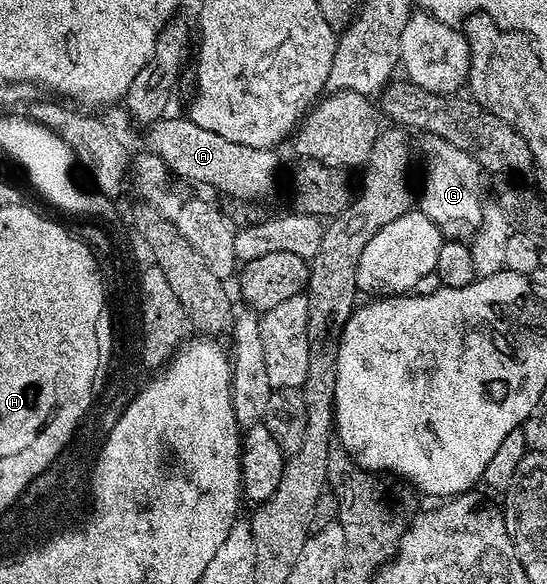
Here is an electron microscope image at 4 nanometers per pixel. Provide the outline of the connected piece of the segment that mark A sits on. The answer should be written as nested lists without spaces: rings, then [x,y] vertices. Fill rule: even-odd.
[[[163,116],[157,122],[149,123],[146,134],[145,149],[151,154],[160,156],[164,164],[172,171],[175,179],[186,182],[199,182],[202,186],[215,186],[222,194],[231,194],[234,198],[266,198],[274,190],[278,182],[278,150],[271,148],[248,148],[248,144],[236,144],[232,140],[224,140],[216,132],[208,132],[208,128],[200,128],[188,116],[170,118]]]

